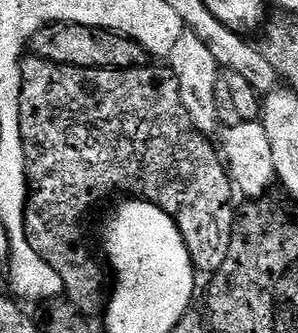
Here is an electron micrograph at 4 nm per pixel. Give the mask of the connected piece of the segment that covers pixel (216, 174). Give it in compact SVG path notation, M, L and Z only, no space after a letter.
M29 54L29 55L28 55L28 56L27 56L27 58L25 58L25 59L24 59L24 60L23 60L23 62L21 62L21 65L20 65L20 72L21 72L21 73L22 73L22 89L21 89L21 90L20 90L20 110L19 110L19 112L18 112L18 114L19 114L19 116L20 116L20 128L21 128L21 129L22 129L22 145L23 145L23 146L24 146L24 156L25 156L25 157L26 157L26 173L27 173L27 174L28 174L28 203L27 203L27 204L26 204L26 206L25 206L25 207L24 207L24 228L25 228L25 229L26 229L26 237L27 237L27 238L28 238L28 240L29 240L29 241L30 241L30 249L34 249L34 253L38 253L38 257L42 257L42 261L46 261L46 265L50 265L50 269L54 269L54 273L58 273L58 277L62 277L62 285L63 285L63 286L64 286L64 293L63 293L63 298L66 298L66 299L68 299L68 300L70 300L70 302L71 302L71 303L73 303L73 304L74 304L74 306L76 306L76 307L77 307L77 309L78 309L78 310L79 310L79 311L81 311L81 313L82 313L82 314L84 314L84 315L86 315L86 316L89 316L89 317L95 317L95 315L97 315L97 317L100 317L100 316L103 316L103 315L104 315L104 314L105 314L105 311L106 311L106 287L105 287L105 291L104 291L104 271L105 271L105 268L104 268L104 267L103 267L103 266L102 266L102 263L101 263L101 267L102 267L102 268L100 268L100 263L99 263L99 261L98 261L98 260L96 260L96 259L91 259L91 257L90 257L90 256L88 256L88 243L87 243L87 241L86 241L86 240L84 240L84 222L86 222L86 221L87 221L87 219L88 219L88 214L90 214L90 213L91 213L91 211L92 211L92 210L94 210L94 209L95 209L95 207L96 207L96 206L98 206L98 205L99 205L99 203L100 203L100 202L102 202L102 201L103 201L103 199L108 199L108 198L110 198L110 197L111 197L111 195L112 195L112 194L114 194L114 193L115 193L115 191L121 191L121 193L122 193L122 194L124 194L124 197L131 197L131 198L133 198L133 199L145 199L145 201L146 201L146 202L147 202L147 203L153 203L153 204L154 204L154 205L158 205L158 206L159 206L159 207L160 207L160 208L162 208L162 209L163 209L163 210L164 210L164 212L165 212L165 213L167 213L167 215L168 215L168 216L169 216L169 217L170 217L170 218L171 218L171 219L172 219L172 220L174 220L174 222L176 222L176 224L177 224L177 225L178 225L178 229L179 229L179 230L180 230L180 232L181 232L181 233L182 233L182 237L183 237L183 238L184 238L184 240L185 240L185 241L186 241L186 249L187 249L187 250L188 250L188 252L189 252L189 253L190 253L190 257L191 257L191 258L192 258L192 264L193 264L193 265L195 265L195 267L196 267L196 270L197 270L197 272L200 272L200 273L203 273L203 274L204 274L204 271L205 271L205 273L206 273L206 275L205 275L205 276L208 276L208 277L211 277L211 276L213 276L213 275L215 275L215 273L216 273L216 271L217 271L217 270L218 270L218 269L222 269L222 261L226 261L226 253L227 253L227 252L228 252L228 250L229 250L229 249L230 249L230 241L231 241L231 240L232 240L232 224L233 224L233 223L235 223L235 221L236 221L236 216L237 216L237 212L236 212L236 211L235 211L235 210L233 210L233 211L232 211L232 195L233 195L233 196L234 196L234 188L233 188L233 186L232 186L232 178L230 178L230 176L229 176L229 175L228 175L228 168L227 168L227 166L226 166L226 164L225 164L225 162L224 162L224 160L223 160L223 158L222 158L222 155L221 155L221 152L220 152L220 151L219 151L219 150L218 150L218 147L217 147L217 144L216 144L216 143L215 143L215 142L213 142L213 140L212 140L212 139L211 139L211 138L209 138L209 136L207 136L207 135L203 135L203 133L202 133L202 132L200 132L200 131L199 131L199 130L198 130L198 128L197 128L197 127L196 127L196 126L195 126L195 125L194 125L194 121L190 121L190 113L186 113L186 105L182 105L182 97L181 97L181 96L180 96L180 90L179 90L179 89L178 89L178 77L174 77L174 73L173 73L173 72L172 72L172 70L171 70L171 69L169 69L169 68L168 68L168 67L167 67L167 66L164 66L164 67L155 67L155 65L149 65L149 66L146 66L146 67L135 67L135 68L134 68L134 69L126 69L126 70L125 70L125 71L111 71L111 70L110 70L110 69L82 69L82 68L81 68L81 67L71 67L71 66L70 66L70 65L58 65L58 64L57 64L57 63L51 63L51 62L50 62L50 61L46 61L46 60L45 60L45 59L39 59L39 58L38 58L38 56L37 56L37 55L34 55L34 54Z

